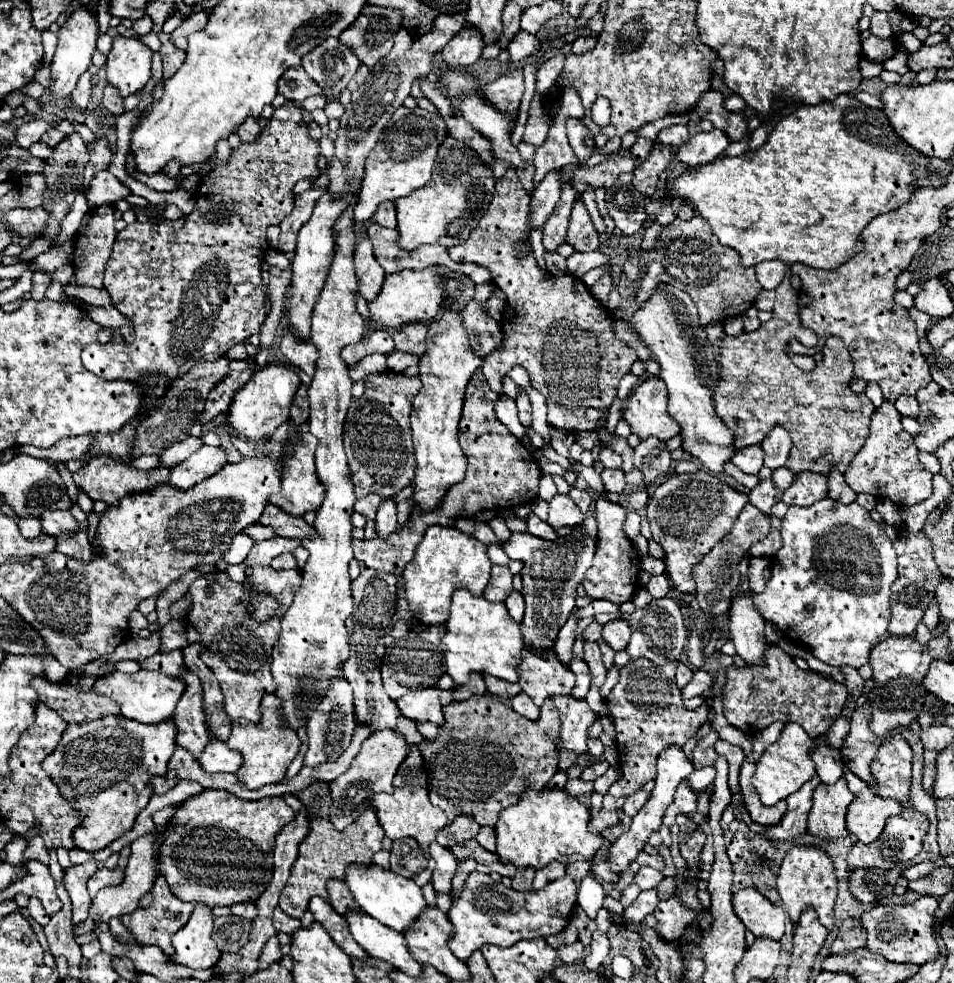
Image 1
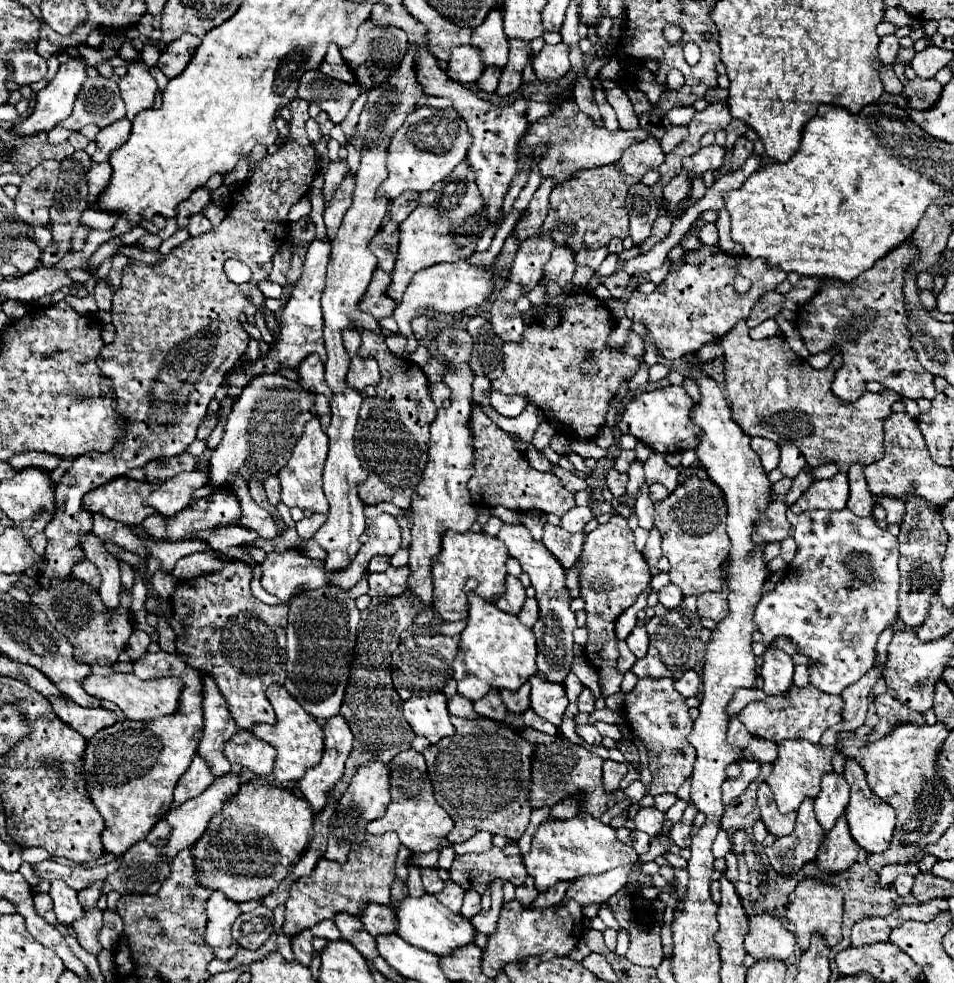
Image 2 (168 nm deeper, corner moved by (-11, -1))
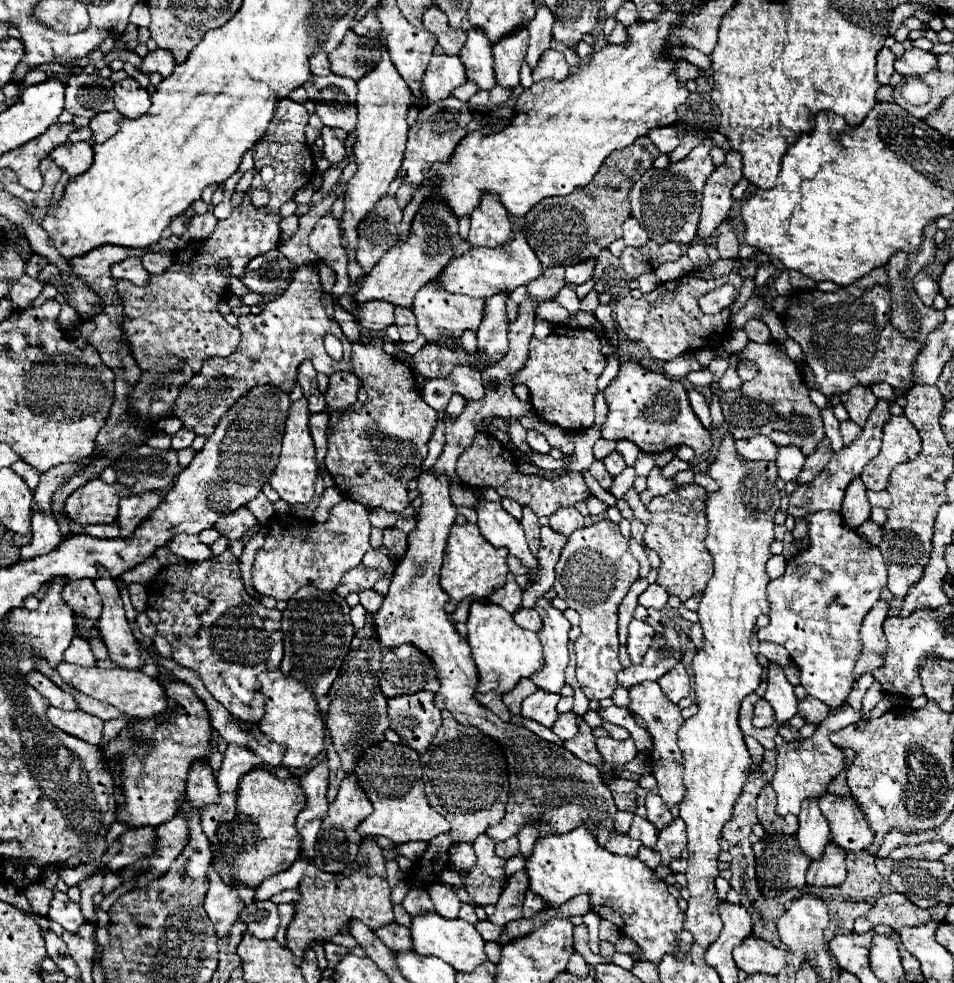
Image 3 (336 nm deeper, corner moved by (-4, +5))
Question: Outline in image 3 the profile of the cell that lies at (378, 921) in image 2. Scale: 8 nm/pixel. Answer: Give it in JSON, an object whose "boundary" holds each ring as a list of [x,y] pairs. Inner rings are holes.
{"boundary":[[[388,924],[386,928],[378,928],[376,936],[392,950],[392,952],[414,952],[410,930],[398,924]]]}

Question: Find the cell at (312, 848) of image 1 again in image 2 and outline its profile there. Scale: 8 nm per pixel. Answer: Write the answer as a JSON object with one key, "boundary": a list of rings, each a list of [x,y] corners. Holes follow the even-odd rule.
{"boundary":[[[393,832],[383,836],[365,834],[365,840],[359,844],[357,850],[349,852],[347,862],[331,862],[327,858],[319,858],[313,872],[303,876],[291,884],[291,894],[285,904],[285,924],[283,932],[287,936],[299,934],[315,926],[317,922],[331,918],[335,912],[349,912],[357,916],[361,910],[361,902],[377,902],[387,904],[391,902],[391,884],[395,880],[395,856],[399,848],[399,838]]]}

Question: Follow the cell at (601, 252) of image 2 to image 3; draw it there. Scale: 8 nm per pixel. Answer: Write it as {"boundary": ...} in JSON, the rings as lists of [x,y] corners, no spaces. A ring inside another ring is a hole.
{"boundary":[[[584,260],[582,264],[566,268],[566,284],[578,286],[578,284],[584,284],[586,280],[590,280],[592,272],[594,272],[594,264],[596,264],[596,260]]]}

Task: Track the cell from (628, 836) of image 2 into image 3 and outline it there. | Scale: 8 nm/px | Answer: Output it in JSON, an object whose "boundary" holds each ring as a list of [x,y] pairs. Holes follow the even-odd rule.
{"boundary":[[[612,832],[612,834],[610,834],[610,840],[608,840],[608,844],[606,844],[606,850],[612,852],[612,854],[618,854],[618,856],[636,858],[640,846],[642,846],[642,844],[638,844],[638,840],[630,840],[626,834]]]}

